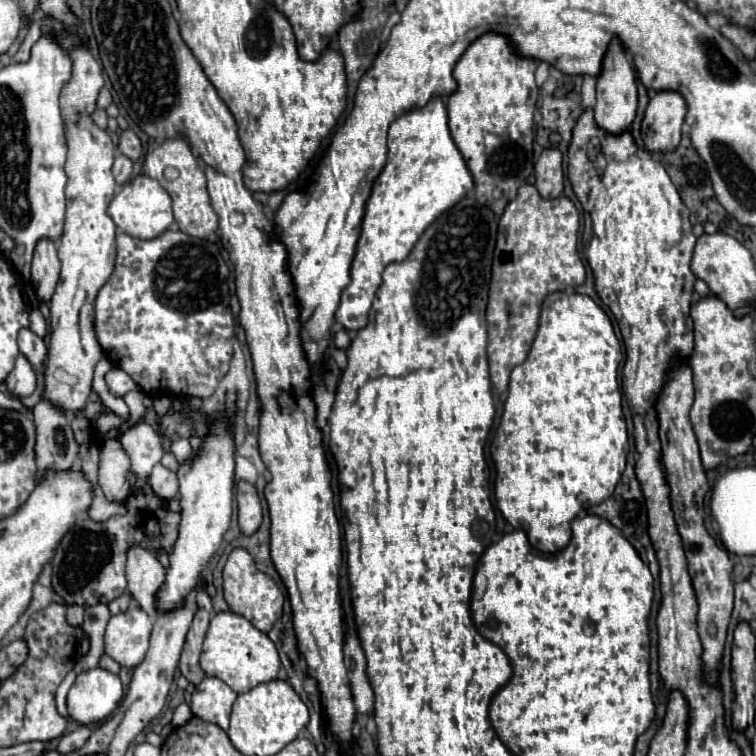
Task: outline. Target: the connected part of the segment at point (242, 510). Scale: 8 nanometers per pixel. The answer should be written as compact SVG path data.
M238 482L236 488L236 500L238 500L238 524L242 534L252 536L262 522L262 506L258 492L254 484L248 482Z

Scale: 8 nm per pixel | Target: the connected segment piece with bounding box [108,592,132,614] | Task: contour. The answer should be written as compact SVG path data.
M124 592L124 594L122 594L122 596L118 596L116 600L112 600L112 602L108 604L108 608L112 610L112 614L124 612L124 610L130 606L130 600L132 600L132 596L130 596L128 592Z

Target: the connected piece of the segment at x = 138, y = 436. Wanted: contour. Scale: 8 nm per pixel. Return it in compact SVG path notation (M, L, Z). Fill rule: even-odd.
M146 422L136 424L122 436L122 446L132 460L132 472L136 476L134 486L140 492L146 492L150 472L164 454L162 442L164 442L162 434L156 428L148 426Z

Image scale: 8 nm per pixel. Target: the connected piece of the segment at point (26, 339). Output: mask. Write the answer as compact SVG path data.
M24 328L18 334L18 348L20 348L20 354L26 356L26 360L34 368L34 372L44 370L46 356L48 356L48 346L42 338L38 338L32 330Z

